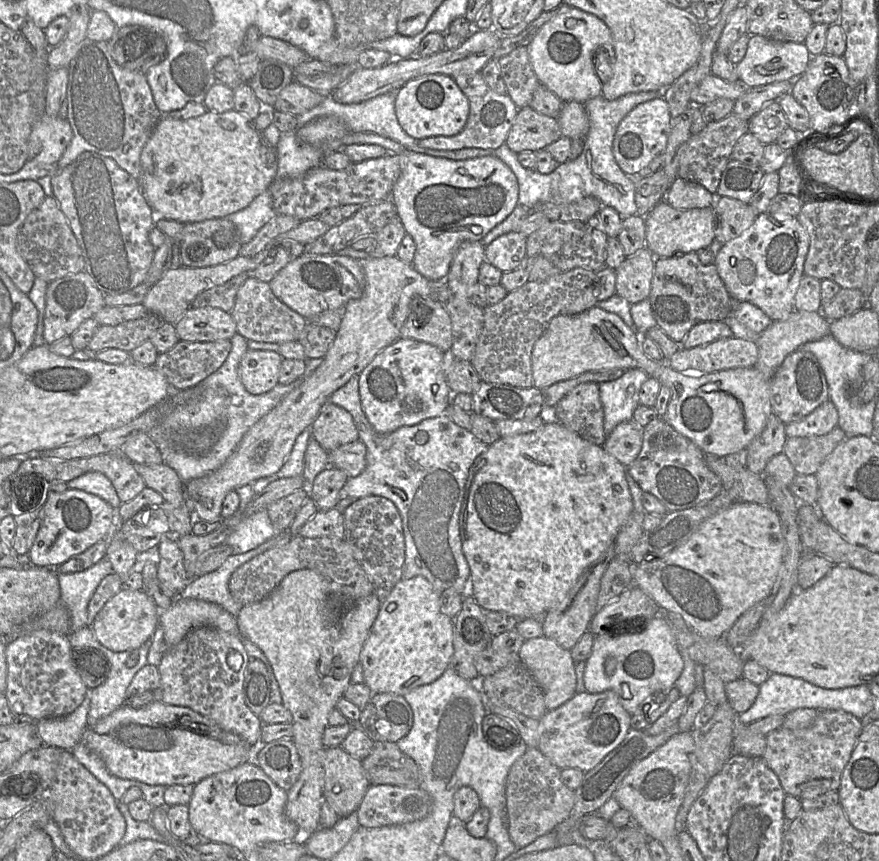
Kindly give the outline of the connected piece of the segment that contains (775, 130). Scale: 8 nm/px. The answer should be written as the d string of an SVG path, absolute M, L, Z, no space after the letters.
M771 101L749 120L749 132L764 145L775 143L788 127L784 111L778 101Z

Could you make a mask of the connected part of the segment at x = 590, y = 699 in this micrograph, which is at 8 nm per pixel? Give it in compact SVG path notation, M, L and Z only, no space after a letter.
M612 690L601 693L576 693L570 700L556 709L547 710L539 719L538 749L560 769L579 768L583 772L592 770L625 738L631 729L632 715L621 705L619 698Z

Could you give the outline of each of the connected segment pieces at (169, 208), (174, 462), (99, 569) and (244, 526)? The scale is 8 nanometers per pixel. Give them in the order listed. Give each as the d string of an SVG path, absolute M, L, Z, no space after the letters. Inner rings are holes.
M234 109L222 113L206 110L201 116L186 120L163 115L142 149L140 162L140 188L156 217L182 223L227 217L246 208L268 189L278 171L276 148L256 126L254 119Z
M236 333L230 339L231 351L227 359L225 360L225 362L221 365L221 367L218 370L216 370L214 373L209 375L198 385L192 388L188 388L186 390L174 390L170 398L168 398L163 403L155 406L159 408L167 407L168 414L164 417L163 421L159 425L155 426L153 429L151 429L148 432L148 435L158 447L162 455L163 463L168 467L172 468L178 474L179 478L183 482L183 485L185 485L187 482L193 479L201 478L207 475L208 473L220 468L226 462L226 460L231 456L231 454L235 451L242 437L250 429L250 427L253 424L255 424L261 417L269 413L289 392L291 392L302 382L302 379L299 378L298 380L287 385L278 383L273 389L260 395L250 394L244 388L239 377L239 365L241 359L249 349L247 345L247 341L248 340L246 338ZM209 423L222 423L223 432L220 435L219 440L212 447L212 449L203 455L197 455L197 454L187 452L183 450L181 447L177 446L172 441L172 434L177 432L166 430L166 429L171 429L172 427L181 430L190 430L190 429L199 428L201 426L205 426Z
M105 557L82 572L64 574L56 570L60 598L70 615L71 632L86 627L88 604L103 578L112 573L112 564Z
M262 510L250 516L241 515L225 544L231 547L233 555L244 554L277 535L267 510Z

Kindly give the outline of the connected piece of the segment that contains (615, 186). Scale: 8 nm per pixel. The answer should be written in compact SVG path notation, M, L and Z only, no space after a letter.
M663 91L633 92L615 100L608 100L602 94L584 103L589 119L589 131L581 154L572 161L559 164L549 173L542 174L536 169L523 167L517 153L506 143L495 150L495 156L502 160L515 174L519 184L518 203L526 208L534 208L537 204L551 202L568 204L586 197L597 198L602 205L615 208L622 217L637 214L635 202L635 183L618 165L613 154L613 141L622 119L638 104L663 97Z

